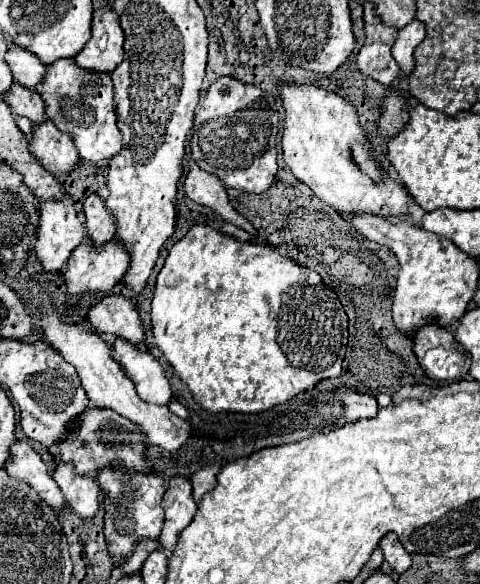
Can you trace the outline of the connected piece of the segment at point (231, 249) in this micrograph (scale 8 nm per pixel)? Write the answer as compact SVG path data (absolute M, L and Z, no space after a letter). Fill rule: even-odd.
M199 223L199 225L193 225L187 231L187 235L171 247L171 251L165 259L165 265L157 275L155 295L153 295L153 303L151 303L153 335L155 335L157 347L163 351L165 359L173 365L173 369L177 371L181 381L189 385L195 401L203 409L207 409L209 413L221 413L221 411L261 413L261 411L267 411L275 405L281 405L281 403L293 399L301 391L307 391L307 389L315 387L323 379L331 379L331 377L341 375L341 361L343 361L345 355L335 355L335 307L337 307L337 301L339 299L337 299L335 291L329 289L321 281L317 271L297 265L289 257L283 257L271 245L253 243L253 241L239 241L235 237L229 237L229 235L221 233L221 231L215 231L209 225Z

